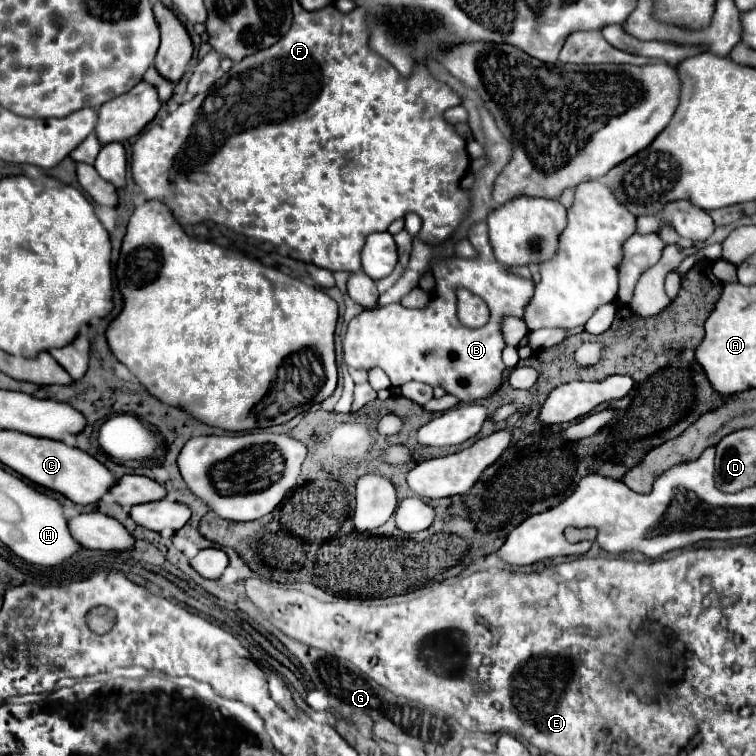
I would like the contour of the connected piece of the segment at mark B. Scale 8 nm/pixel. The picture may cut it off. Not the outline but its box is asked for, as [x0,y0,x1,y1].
[343,222,533,402]

